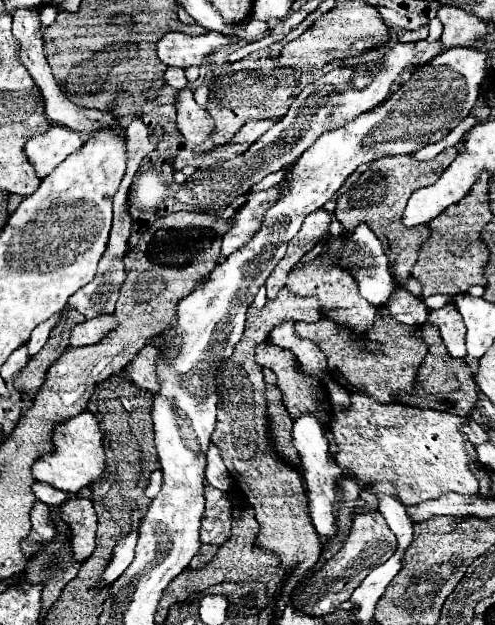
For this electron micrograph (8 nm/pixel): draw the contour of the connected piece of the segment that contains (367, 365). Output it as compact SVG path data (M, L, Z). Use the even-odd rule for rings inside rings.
M385 306L377 308L375 324L367 338L381 344L381 352L361 352L361 344L351 342L351 336L347 330L335 326L331 320L321 318L315 324L307 322L295 322L295 334L299 338L313 340L323 354L327 356L329 370L333 378L349 392L353 394L367 394L375 398L379 404L391 404L403 394L413 394L417 388L417 372L421 366L421 358L427 356L429 348L421 338L419 326L407 326L389 316Z

